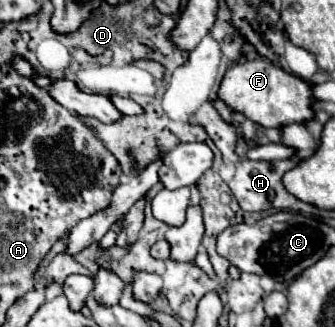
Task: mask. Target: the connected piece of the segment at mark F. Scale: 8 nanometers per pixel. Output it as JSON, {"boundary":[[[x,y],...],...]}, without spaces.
{"boundary":[[[260,57],[254,61],[238,61],[228,67],[218,97],[232,109],[262,127],[282,127],[286,123],[306,123],[312,119],[312,87],[310,83],[276,67],[270,59]]]}

